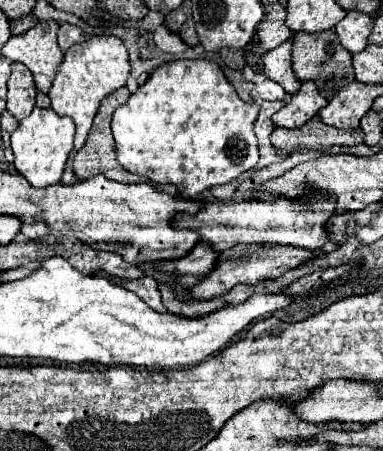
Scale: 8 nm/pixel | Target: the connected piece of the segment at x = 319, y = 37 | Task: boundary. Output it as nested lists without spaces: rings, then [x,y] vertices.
[[[335,31],[295,33],[293,37],[293,71],[299,81],[313,81],[325,99],[331,99],[343,85],[355,79],[351,67],[351,53],[339,43]]]

